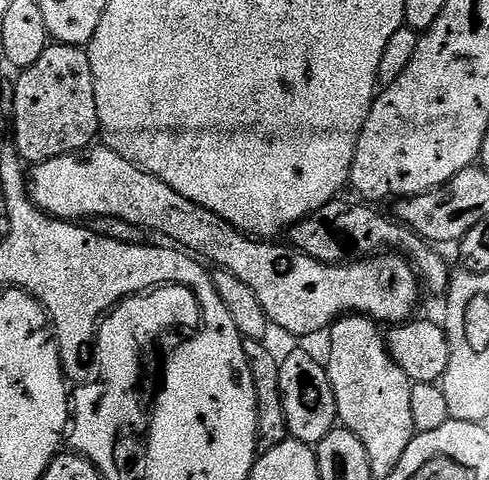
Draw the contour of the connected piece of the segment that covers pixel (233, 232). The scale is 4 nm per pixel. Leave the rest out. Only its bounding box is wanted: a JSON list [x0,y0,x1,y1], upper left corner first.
[30,148,421,334]

